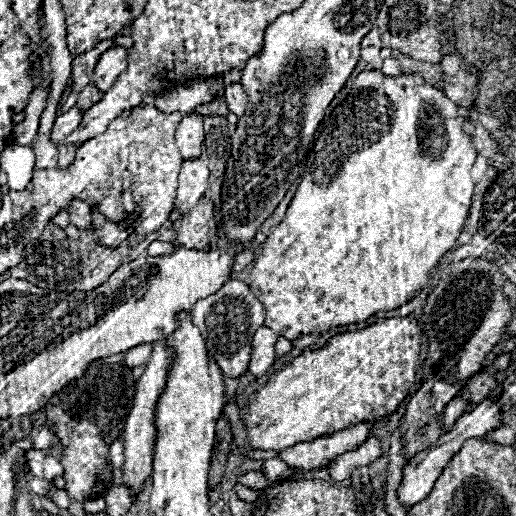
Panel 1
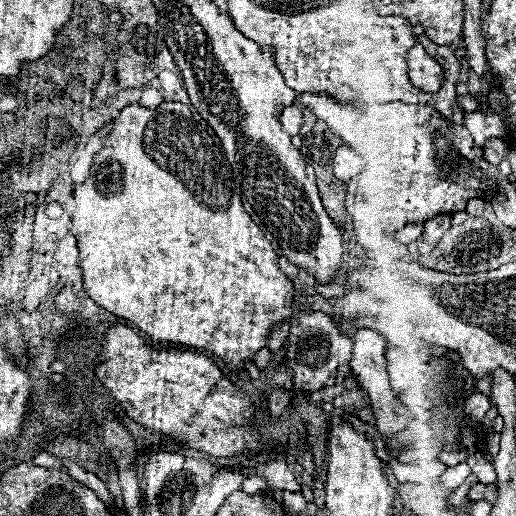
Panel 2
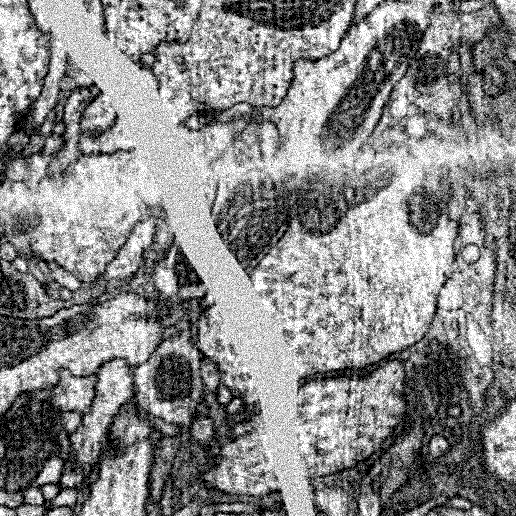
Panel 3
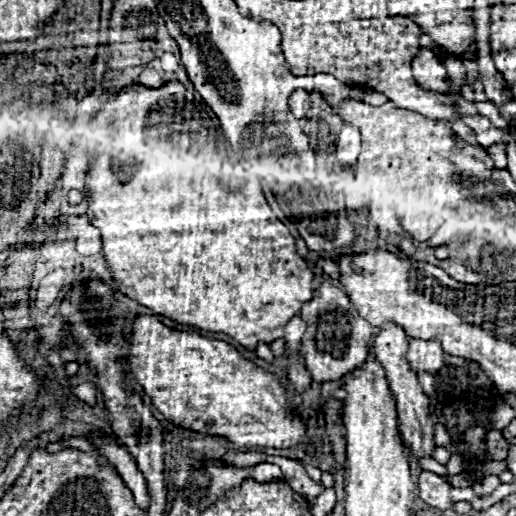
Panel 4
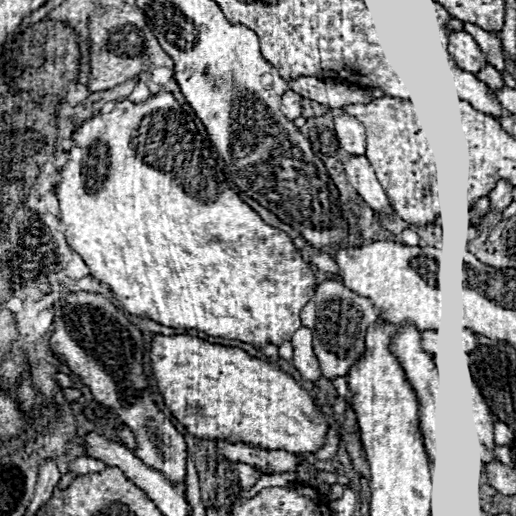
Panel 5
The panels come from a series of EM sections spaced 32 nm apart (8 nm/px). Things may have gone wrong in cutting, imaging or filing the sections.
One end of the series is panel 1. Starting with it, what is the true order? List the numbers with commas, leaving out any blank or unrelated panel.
1, 5, 4, 3, 2

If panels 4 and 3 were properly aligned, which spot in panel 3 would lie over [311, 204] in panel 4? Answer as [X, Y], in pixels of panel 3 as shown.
[236, 238]

